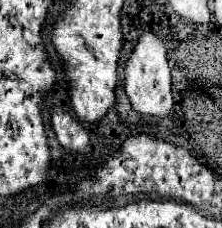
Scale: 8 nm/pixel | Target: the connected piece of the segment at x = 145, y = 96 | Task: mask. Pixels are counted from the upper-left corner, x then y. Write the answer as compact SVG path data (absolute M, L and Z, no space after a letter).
M143 33L125 65L125 91L137 115L145 117L167 117L173 113L173 95L171 95L171 71L167 65L167 51L163 43L153 33Z

